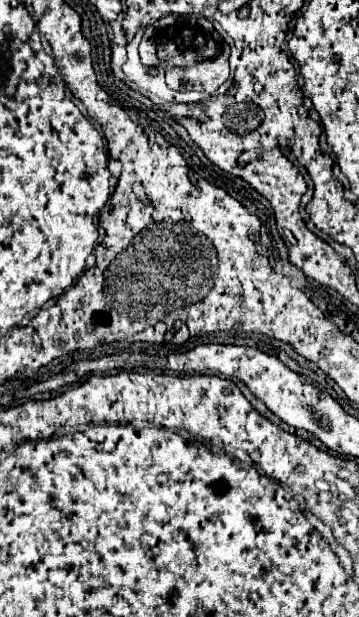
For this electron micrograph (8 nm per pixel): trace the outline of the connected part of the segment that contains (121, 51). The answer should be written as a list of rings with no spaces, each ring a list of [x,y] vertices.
[[[112,44],[112,56],[111,56],[111,68],[116,74],[116,78],[124,80],[124,72],[122,72],[122,66],[126,62],[126,48]]]

